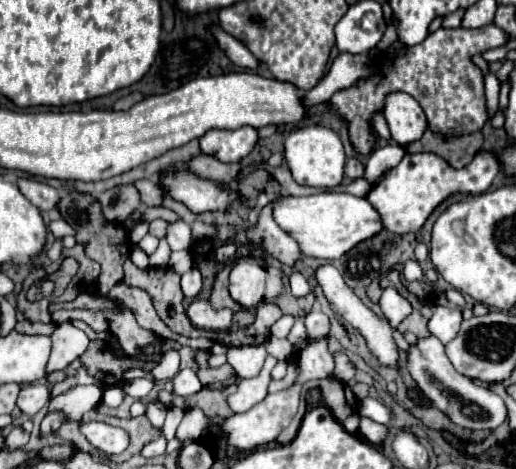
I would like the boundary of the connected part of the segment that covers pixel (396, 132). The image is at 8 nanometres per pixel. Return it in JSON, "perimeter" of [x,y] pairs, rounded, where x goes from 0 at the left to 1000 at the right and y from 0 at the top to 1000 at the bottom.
{"perimeter":[[[764,194],[744,207],[744,249],[760,296],[775,309],[814,296],[826,275],[826,245],[814,220],[783,194]]]}

